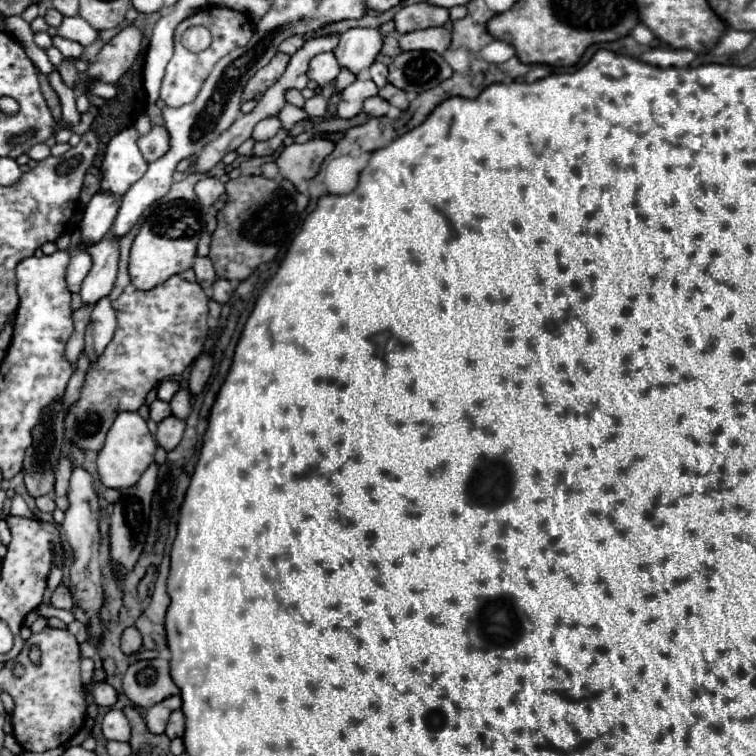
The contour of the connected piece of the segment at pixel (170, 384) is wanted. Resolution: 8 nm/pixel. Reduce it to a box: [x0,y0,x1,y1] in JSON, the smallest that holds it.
[157,381,179,401]

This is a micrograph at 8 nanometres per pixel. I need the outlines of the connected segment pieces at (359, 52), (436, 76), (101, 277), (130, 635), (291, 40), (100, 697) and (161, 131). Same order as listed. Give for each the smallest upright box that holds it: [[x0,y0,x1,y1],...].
[[333,27,383,75],[389,51,453,93],[79,235,119,305],[121,627,141,655],[279,37,305,55],[91,683,117,707],[139,127,169,163]]

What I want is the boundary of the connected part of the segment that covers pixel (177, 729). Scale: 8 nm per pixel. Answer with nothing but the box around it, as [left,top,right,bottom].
[165,711,183,739]

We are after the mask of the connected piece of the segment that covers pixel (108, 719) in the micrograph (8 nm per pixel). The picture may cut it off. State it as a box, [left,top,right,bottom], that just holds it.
[101,709,131,741]

